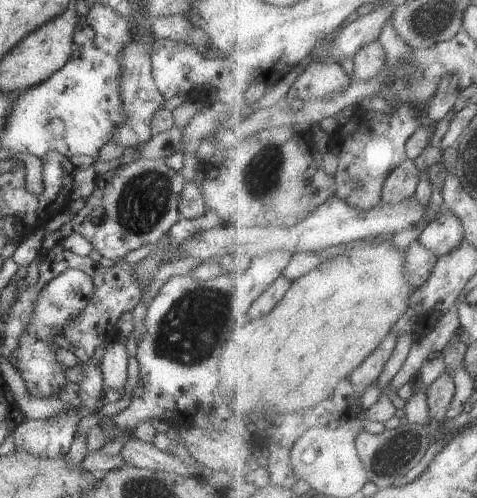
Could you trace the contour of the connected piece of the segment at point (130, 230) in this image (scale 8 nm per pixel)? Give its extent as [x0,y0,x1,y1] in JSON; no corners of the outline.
[72,159,186,261]

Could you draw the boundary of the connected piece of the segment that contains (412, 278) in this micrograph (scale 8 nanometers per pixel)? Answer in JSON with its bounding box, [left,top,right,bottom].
[405,238,439,290]

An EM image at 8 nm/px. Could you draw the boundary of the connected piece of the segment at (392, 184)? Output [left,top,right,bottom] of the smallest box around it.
[383,158,422,205]

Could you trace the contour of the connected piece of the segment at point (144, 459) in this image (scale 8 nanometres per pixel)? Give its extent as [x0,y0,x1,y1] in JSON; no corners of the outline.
[119,438,186,474]

